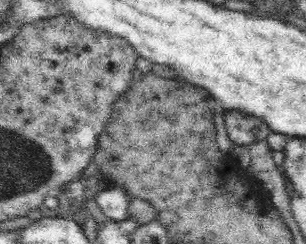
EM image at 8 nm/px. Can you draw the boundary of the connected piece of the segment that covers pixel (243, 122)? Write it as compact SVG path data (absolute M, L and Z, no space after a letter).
M233 109L225 113L227 133L234 144L249 146L252 142L266 140L272 133L262 121L252 115L244 115L240 110Z

